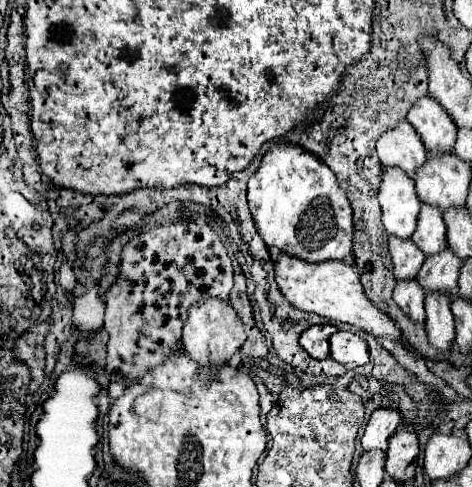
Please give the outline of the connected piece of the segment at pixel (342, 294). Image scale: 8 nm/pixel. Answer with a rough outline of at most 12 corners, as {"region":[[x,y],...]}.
{"region":[[280,252],[280,292],[304,312],[400,342],[354,266]]}

